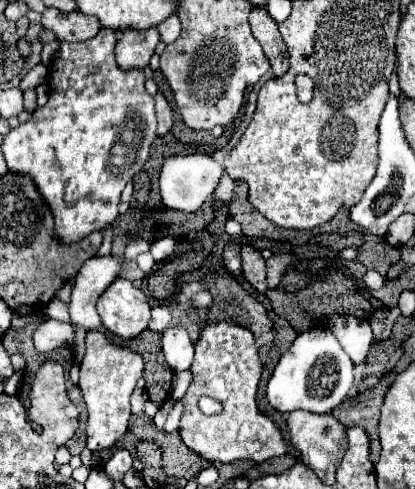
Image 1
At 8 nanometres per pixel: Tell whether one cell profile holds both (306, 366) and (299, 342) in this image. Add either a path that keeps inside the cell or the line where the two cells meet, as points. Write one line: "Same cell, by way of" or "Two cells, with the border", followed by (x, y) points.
Same cell, by way of (302, 355)

